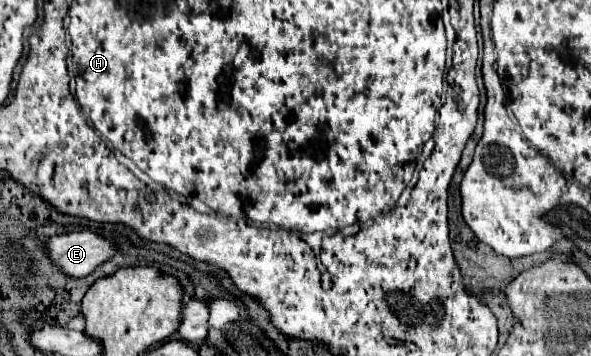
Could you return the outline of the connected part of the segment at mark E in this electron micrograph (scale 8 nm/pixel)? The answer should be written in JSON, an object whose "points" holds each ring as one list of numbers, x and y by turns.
{"points":[[72,232,44,240,50,260,70,278,92,274,100,264,116,254,110,240,94,232]]}

